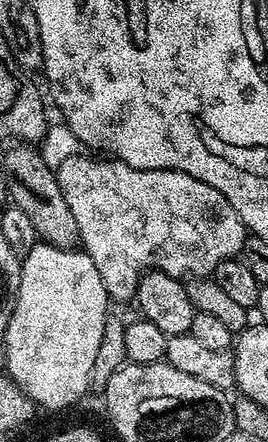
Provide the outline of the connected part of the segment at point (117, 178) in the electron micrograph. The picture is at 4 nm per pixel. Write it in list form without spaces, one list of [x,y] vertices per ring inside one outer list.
[[[77,155],[66,159],[65,162],[62,162],[61,165],[54,169],[54,172],[58,187],[62,189],[62,195],[66,199],[66,207],[70,207],[70,211],[74,215],[74,223],[78,223],[80,245],[83,252],[88,253],[94,263],[94,267],[98,267],[98,275],[102,275],[102,281],[108,296],[113,302],[132,301],[140,286],[141,277],[145,276],[149,270],[159,271],[177,279],[204,279],[209,275],[215,274],[218,263],[233,260],[243,250],[246,230],[242,219],[238,219],[234,207],[230,207],[228,200],[214,187],[210,187],[190,175],[180,173],[176,169],[135,169],[130,167],[125,161],[117,161],[115,159],[95,161],[92,157],[84,156]]]

